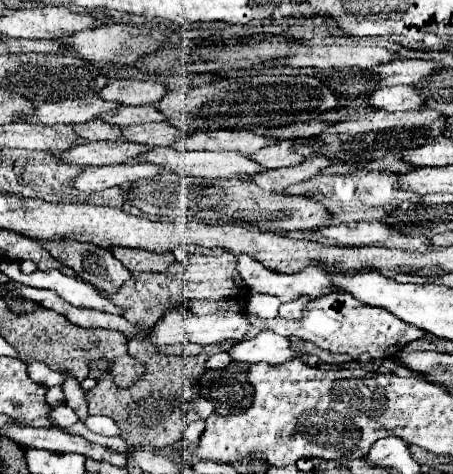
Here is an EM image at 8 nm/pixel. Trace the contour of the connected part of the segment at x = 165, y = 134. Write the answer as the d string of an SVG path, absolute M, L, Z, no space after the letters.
M165 122L123 126L121 132L127 142L137 142L137 144L145 144L145 146L171 146L173 138L177 138L177 134L181 134L179 130L173 130L173 126L165 126Z

